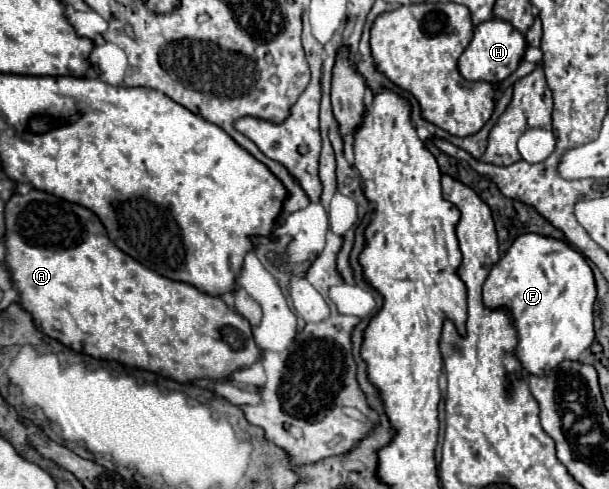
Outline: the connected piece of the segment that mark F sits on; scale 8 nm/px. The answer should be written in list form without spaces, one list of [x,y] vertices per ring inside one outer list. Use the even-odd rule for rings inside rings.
[[[527,233],[517,237],[509,251],[491,269],[483,285],[483,303],[487,309],[507,309],[511,325],[517,331],[513,355],[519,359],[519,377],[545,377],[561,361],[577,361],[593,343],[593,271],[585,257],[571,245]]]

